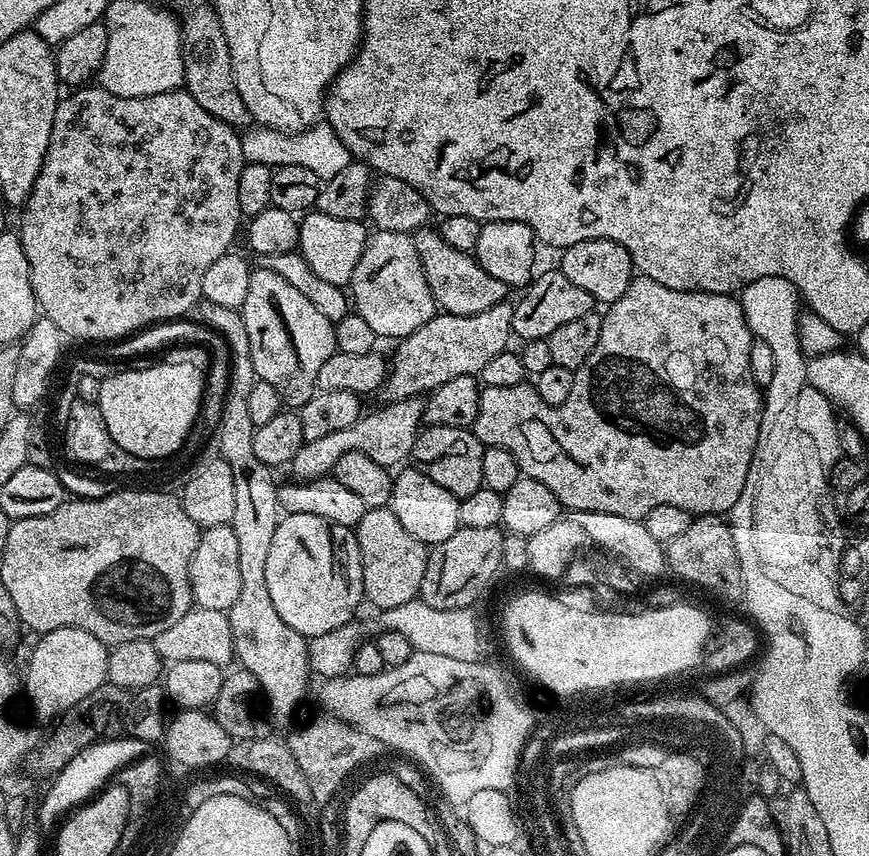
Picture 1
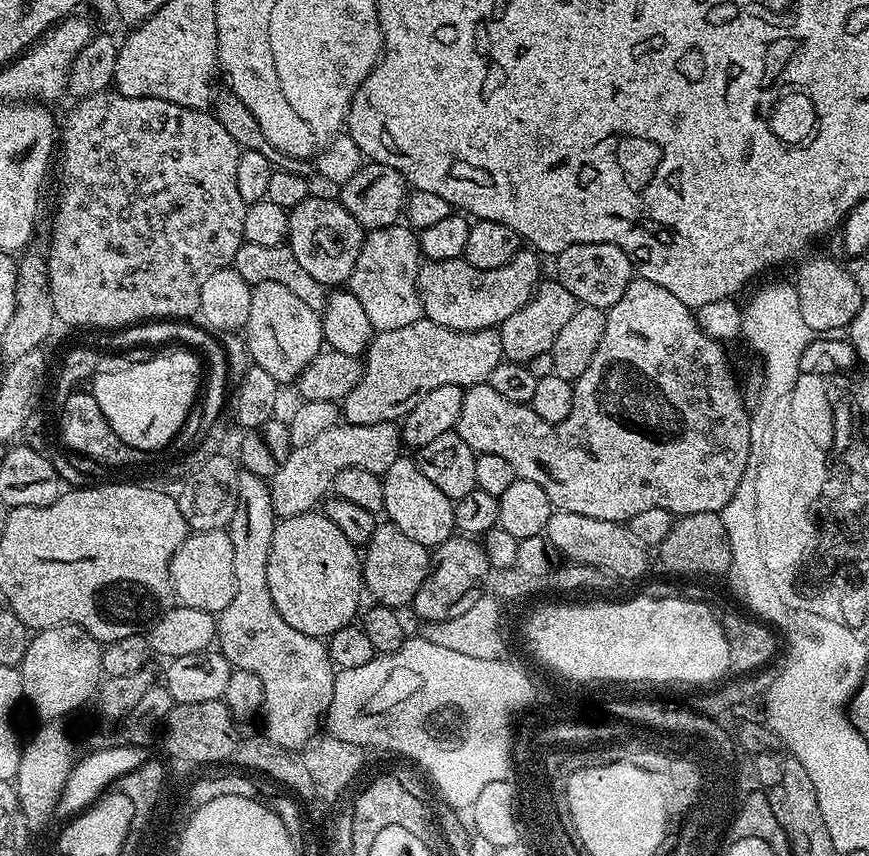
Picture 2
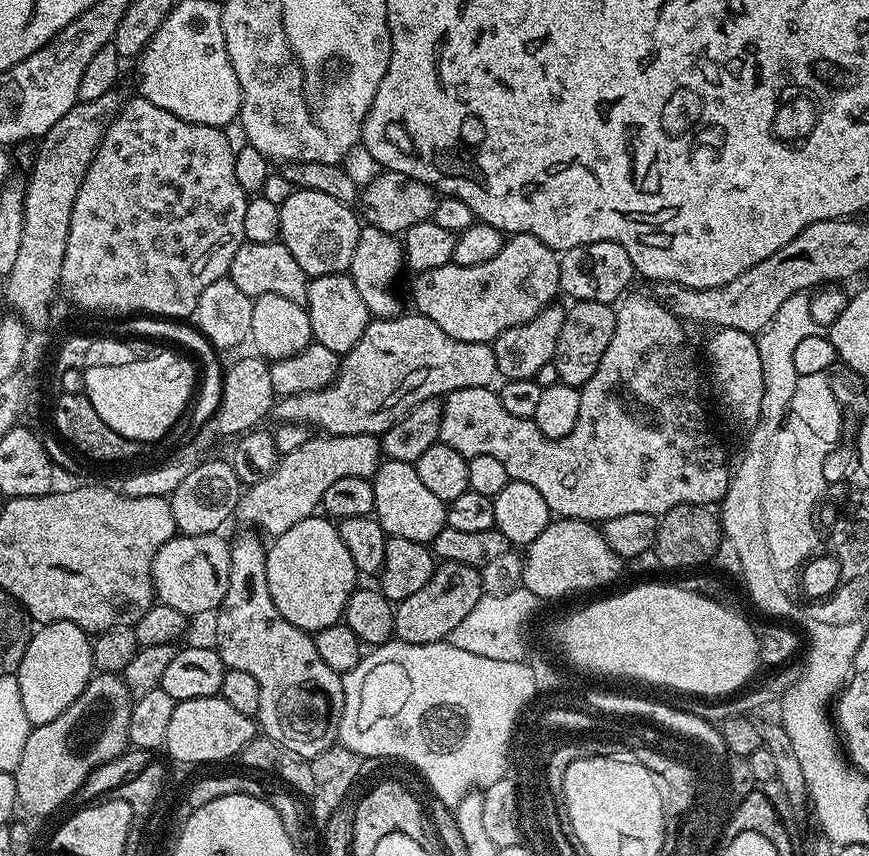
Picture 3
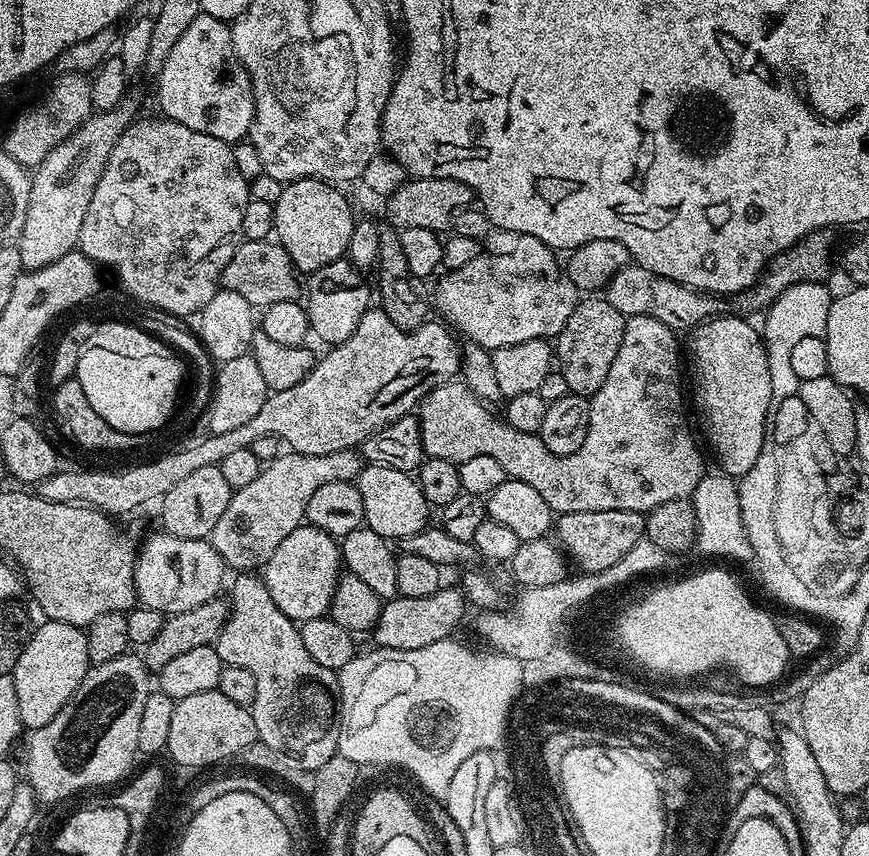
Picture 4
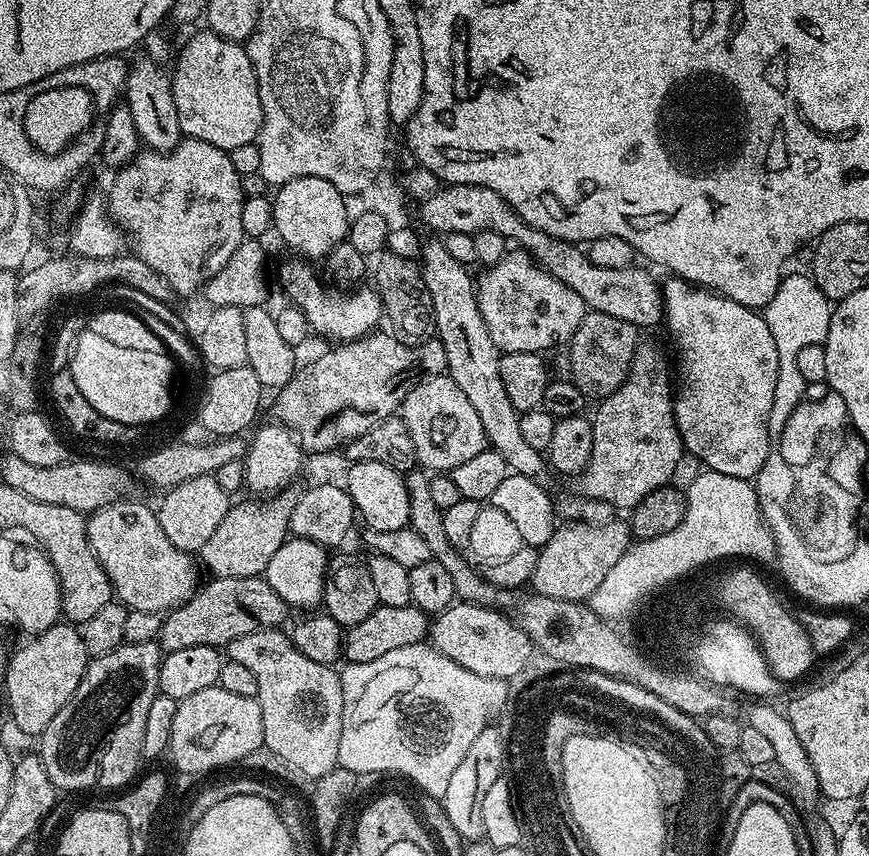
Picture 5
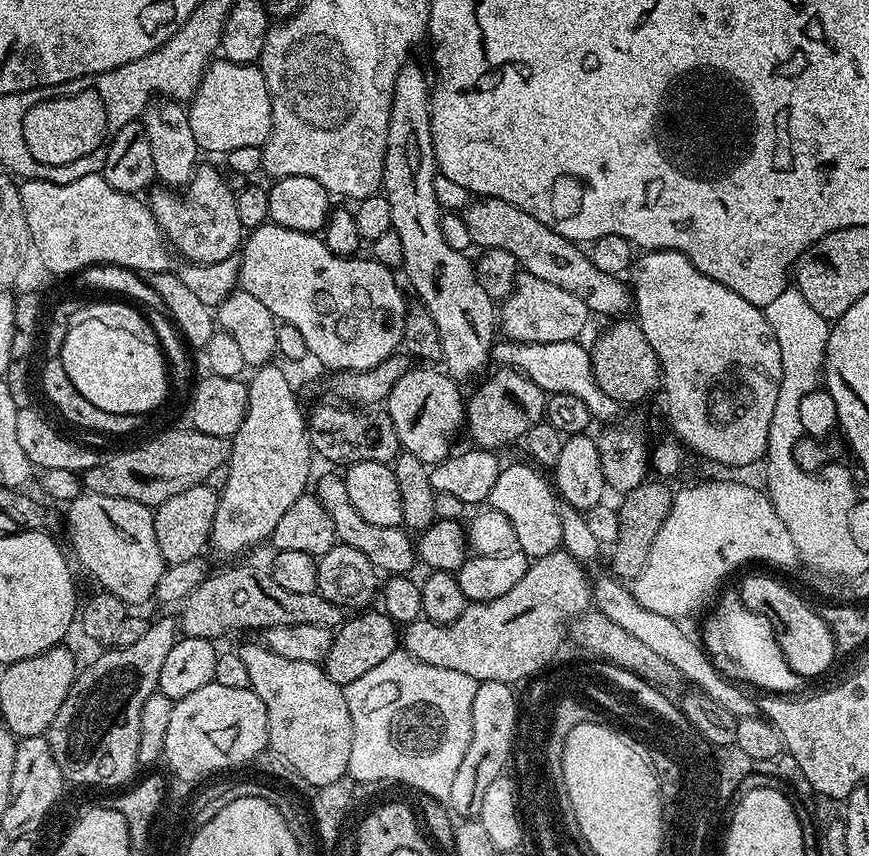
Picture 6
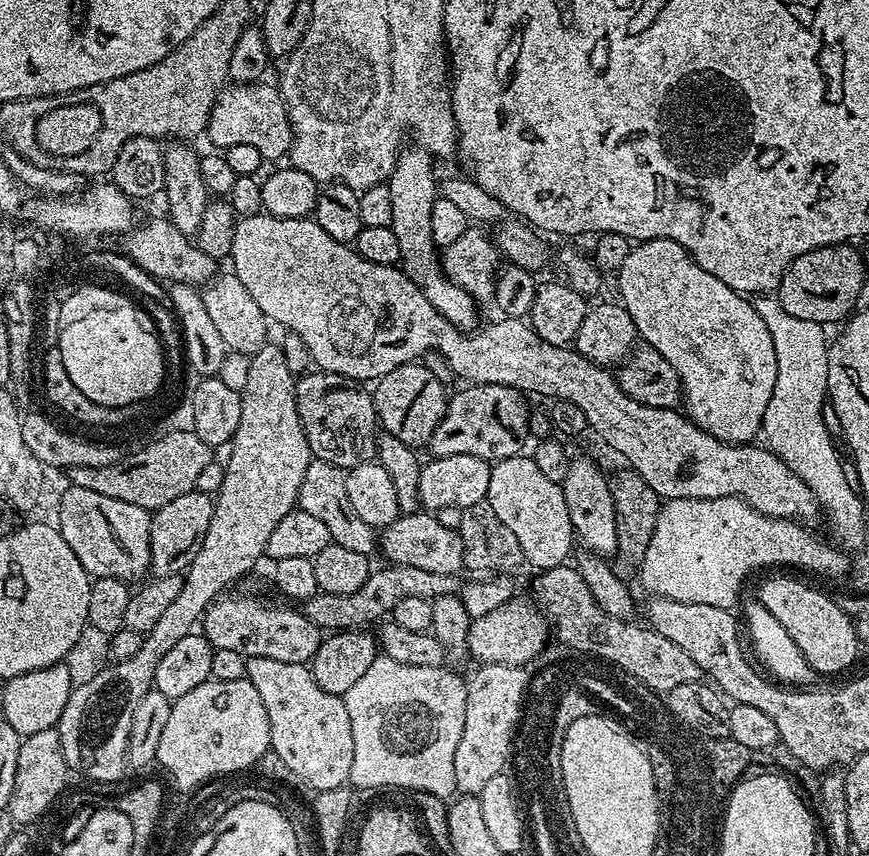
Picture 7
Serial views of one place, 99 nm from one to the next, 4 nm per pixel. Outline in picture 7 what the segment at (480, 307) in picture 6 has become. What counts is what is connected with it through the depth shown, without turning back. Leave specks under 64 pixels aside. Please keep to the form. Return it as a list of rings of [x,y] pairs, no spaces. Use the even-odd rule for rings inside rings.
[[[412,142],[401,147],[395,162],[395,170],[386,181],[393,204],[390,228],[394,230],[394,236],[398,241],[402,270],[447,321],[456,328],[471,331],[479,323],[476,312],[477,301],[468,291],[462,290],[445,275],[440,250],[436,247],[431,233],[431,209],[438,195],[438,180],[436,184],[432,163],[434,163],[432,153],[426,151],[421,144]]]

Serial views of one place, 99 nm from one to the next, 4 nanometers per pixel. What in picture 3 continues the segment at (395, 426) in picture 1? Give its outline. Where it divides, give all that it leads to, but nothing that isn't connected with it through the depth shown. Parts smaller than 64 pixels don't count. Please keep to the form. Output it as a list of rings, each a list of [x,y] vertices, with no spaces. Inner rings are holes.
[[[313,435],[302,446],[298,446],[294,454],[281,456],[278,466],[269,476],[261,478],[241,495],[234,513],[235,519],[240,519],[244,526],[251,526],[268,538],[286,534],[286,530],[290,530],[290,526],[297,522],[302,522],[302,518],[317,515],[318,509],[323,505],[326,490],[334,482],[339,482],[342,478],[371,478],[375,476],[381,459],[380,436]]]

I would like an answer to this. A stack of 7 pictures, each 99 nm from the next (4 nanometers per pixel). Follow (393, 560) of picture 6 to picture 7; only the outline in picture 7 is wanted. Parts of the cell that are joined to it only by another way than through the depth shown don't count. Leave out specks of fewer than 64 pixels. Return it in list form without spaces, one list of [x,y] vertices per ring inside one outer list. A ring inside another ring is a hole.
[[[312,459],[310,466],[306,466],[306,474],[302,474],[302,486],[298,490],[296,499],[299,511],[310,514],[330,530],[333,544],[346,546],[346,550],[354,550],[357,554],[366,557],[373,555],[378,548],[377,529],[371,528],[358,514],[354,514],[354,506],[346,498],[346,472],[345,469],[334,466],[330,462]]]

